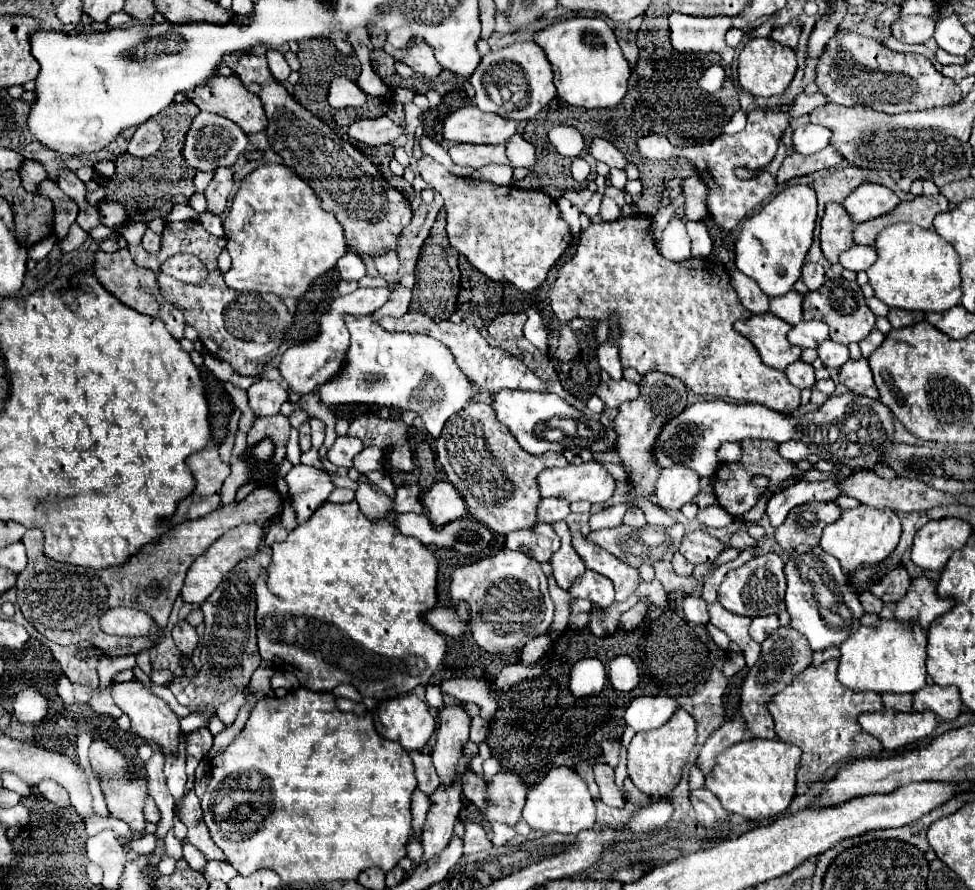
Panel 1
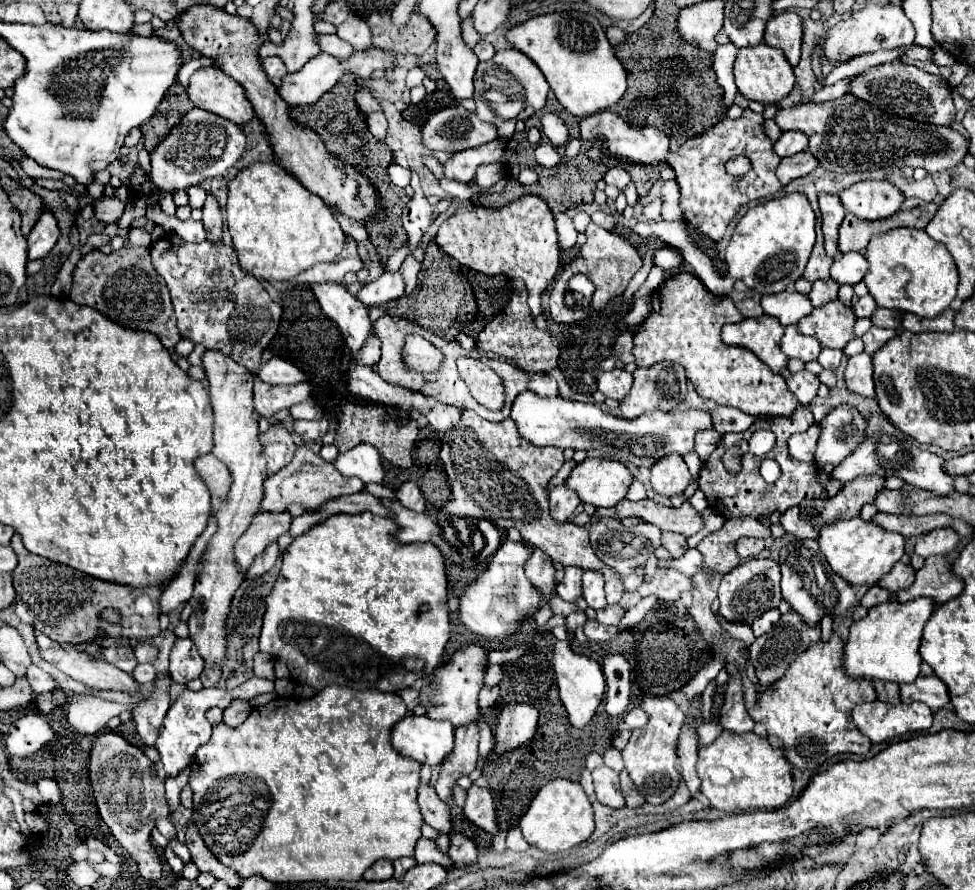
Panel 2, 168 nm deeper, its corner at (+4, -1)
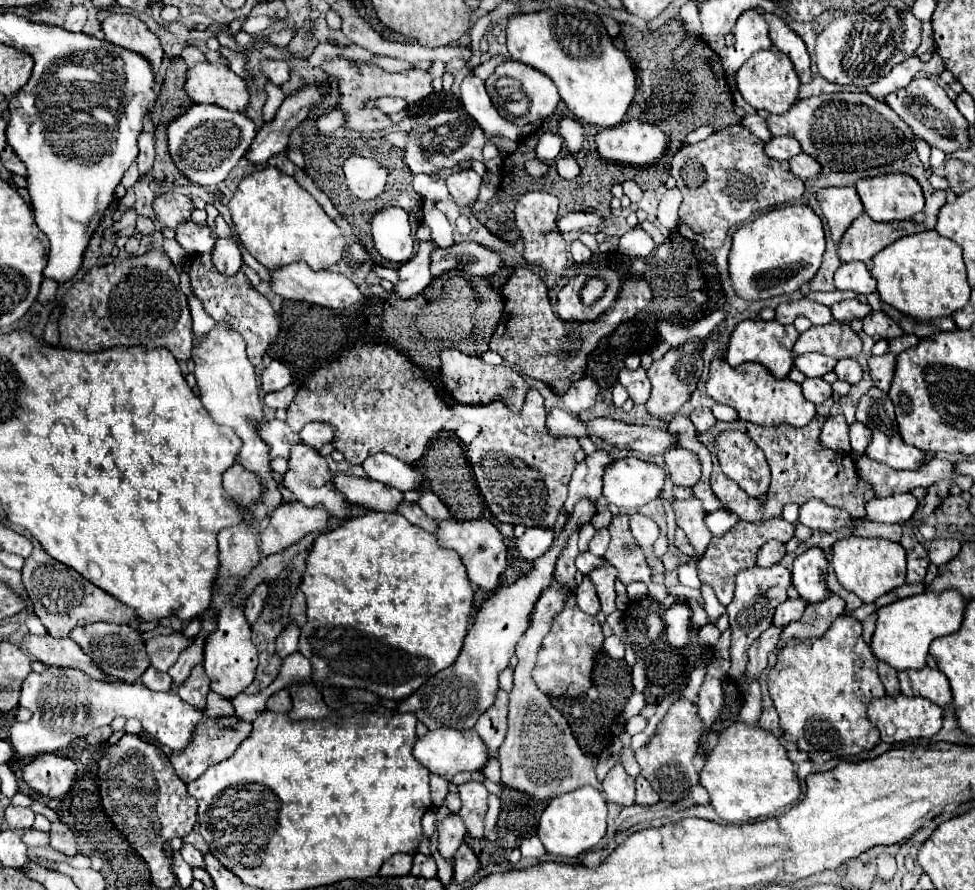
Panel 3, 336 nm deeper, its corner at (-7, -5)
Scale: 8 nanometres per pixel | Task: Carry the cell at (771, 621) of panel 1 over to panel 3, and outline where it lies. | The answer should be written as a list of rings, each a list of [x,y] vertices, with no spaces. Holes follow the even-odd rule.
[[[801,598],[783,602],[781,606],[777,606],[777,612],[775,612],[775,616],[773,616],[773,626],[783,628],[783,624],[787,626],[789,622],[799,620],[801,614],[803,614],[803,610],[805,610],[805,606],[807,606],[807,604],[805,604],[805,600],[801,600]]]

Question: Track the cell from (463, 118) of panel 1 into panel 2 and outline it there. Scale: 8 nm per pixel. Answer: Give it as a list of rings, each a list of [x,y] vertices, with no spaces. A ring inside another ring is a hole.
[[[462,106],[438,110],[426,120],[420,132],[424,148],[432,152],[444,150],[452,154],[468,148],[478,148],[498,138],[494,124],[480,122],[474,112],[468,112]]]

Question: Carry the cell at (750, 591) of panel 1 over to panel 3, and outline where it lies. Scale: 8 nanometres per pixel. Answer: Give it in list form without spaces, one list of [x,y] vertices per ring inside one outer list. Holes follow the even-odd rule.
[[[775,564],[771,568],[747,568],[737,574],[737,588],[735,588],[735,598],[733,602],[725,608],[729,616],[729,624],[733,630],[733,640],[731,640],[731,676],[743,676],[745,664],[747,664],[747,648],[751,642],[755,642],[765,628],[771,626],[775,608],[787,600],[787,588],[791,586],[791,572],[783,568],[781,564]]]

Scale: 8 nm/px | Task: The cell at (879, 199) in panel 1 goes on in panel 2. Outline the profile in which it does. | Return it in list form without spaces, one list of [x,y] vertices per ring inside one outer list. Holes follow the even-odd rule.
[[[888,180],[856,182],[840,194],[848,212],[862,220],[880,220],[896,214],[904,202],[904,194]]]

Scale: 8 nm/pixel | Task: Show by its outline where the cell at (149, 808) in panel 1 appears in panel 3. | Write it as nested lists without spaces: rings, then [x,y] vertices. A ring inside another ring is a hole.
[[[183,844],[183,848],[181,848],[181,856],[185,858],[187,864],[203,868],[203,854],[201,854],[195,846],[191,846],[191,844]]]

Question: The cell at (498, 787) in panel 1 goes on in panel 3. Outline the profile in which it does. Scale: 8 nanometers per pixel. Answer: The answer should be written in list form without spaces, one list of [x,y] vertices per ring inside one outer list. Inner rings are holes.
[[[467,782],[459,786],[459,796],[463,800],[463,808],[459,816],[463,818],[467,832],[473,838],[483,838],[485,832],[485,814],[487,814],[487,788],[481,782]]]

